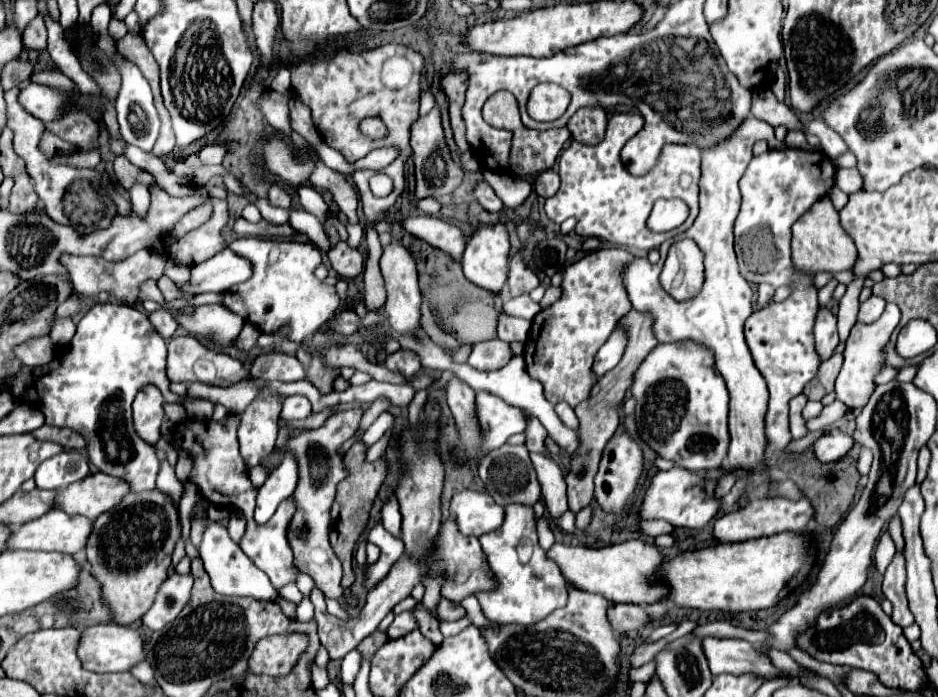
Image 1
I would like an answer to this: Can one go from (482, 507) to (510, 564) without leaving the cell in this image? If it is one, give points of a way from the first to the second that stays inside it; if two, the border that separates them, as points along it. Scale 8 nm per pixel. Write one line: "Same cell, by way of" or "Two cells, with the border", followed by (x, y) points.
Two cells, with the border (479, 537), (482, 536), (482, 534), (487, 534), (488, 532), (498, 530), (498, 528), (502, 526), (505, 518), (504, 507)

